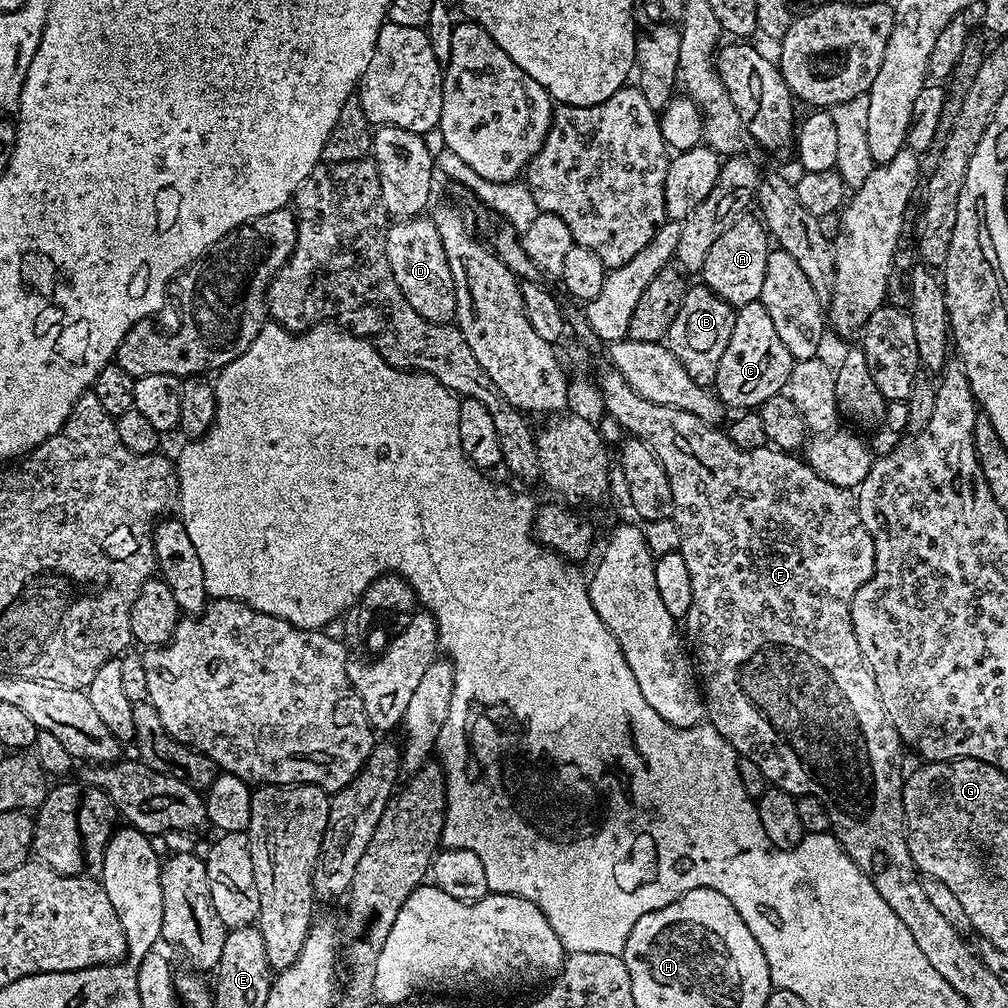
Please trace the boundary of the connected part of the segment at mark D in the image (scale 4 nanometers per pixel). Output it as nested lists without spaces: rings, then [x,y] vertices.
[[[421,214],[397,219],[388,229],[386,255],[390,258],[390,269],[394,270],[394,282],[398,282],[406,302],[430,322],[451,324],[456,318],[454,264],[446,258],[446,250],[442,250],[435,219],[426,217]]]

